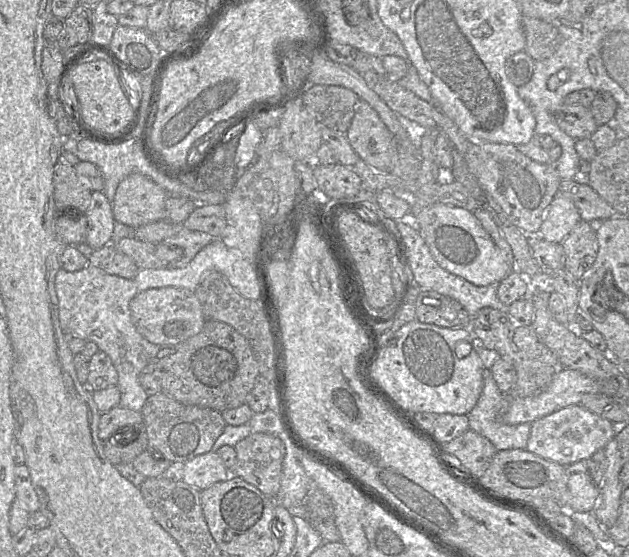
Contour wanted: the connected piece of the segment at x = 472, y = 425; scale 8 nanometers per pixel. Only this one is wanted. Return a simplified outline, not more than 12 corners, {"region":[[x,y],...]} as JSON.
{"region":[[479,345],[483,388],[467,415],[469,429],[497,451],[526,449],[532,423],[501,421],[506,395],[490,368],[500,358]]}

